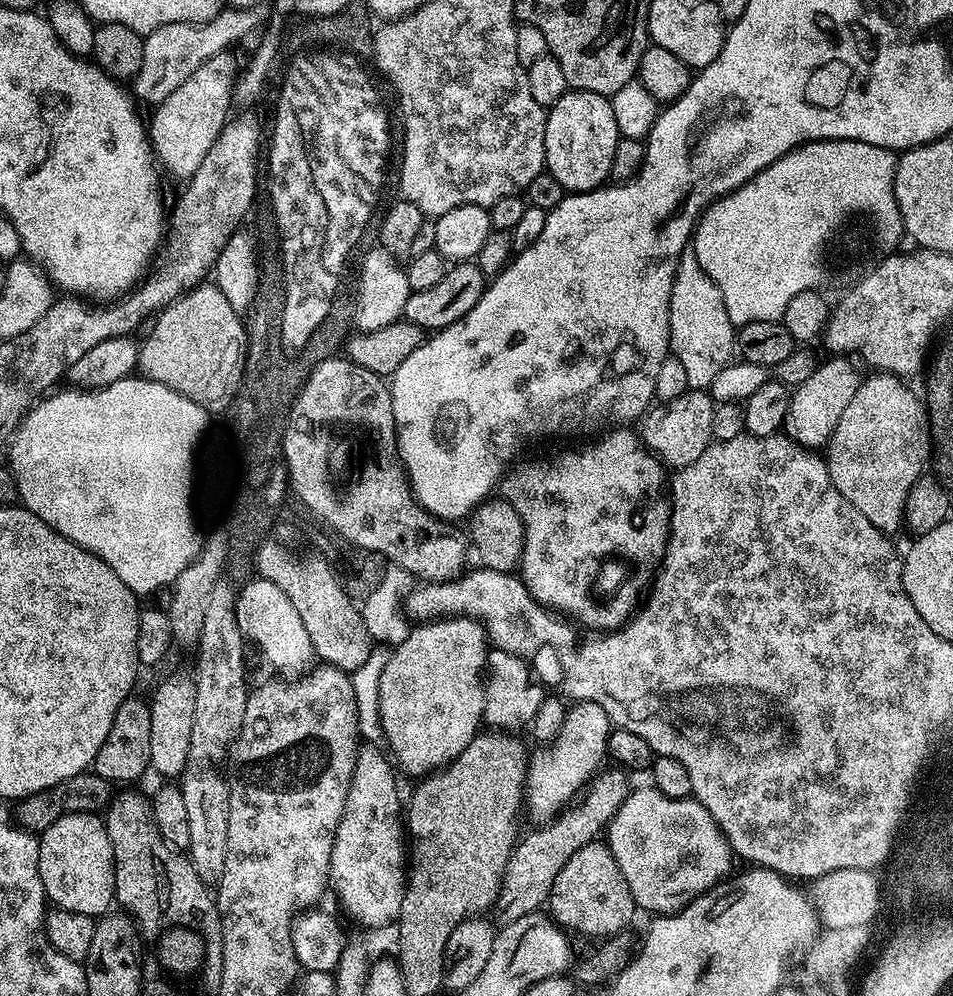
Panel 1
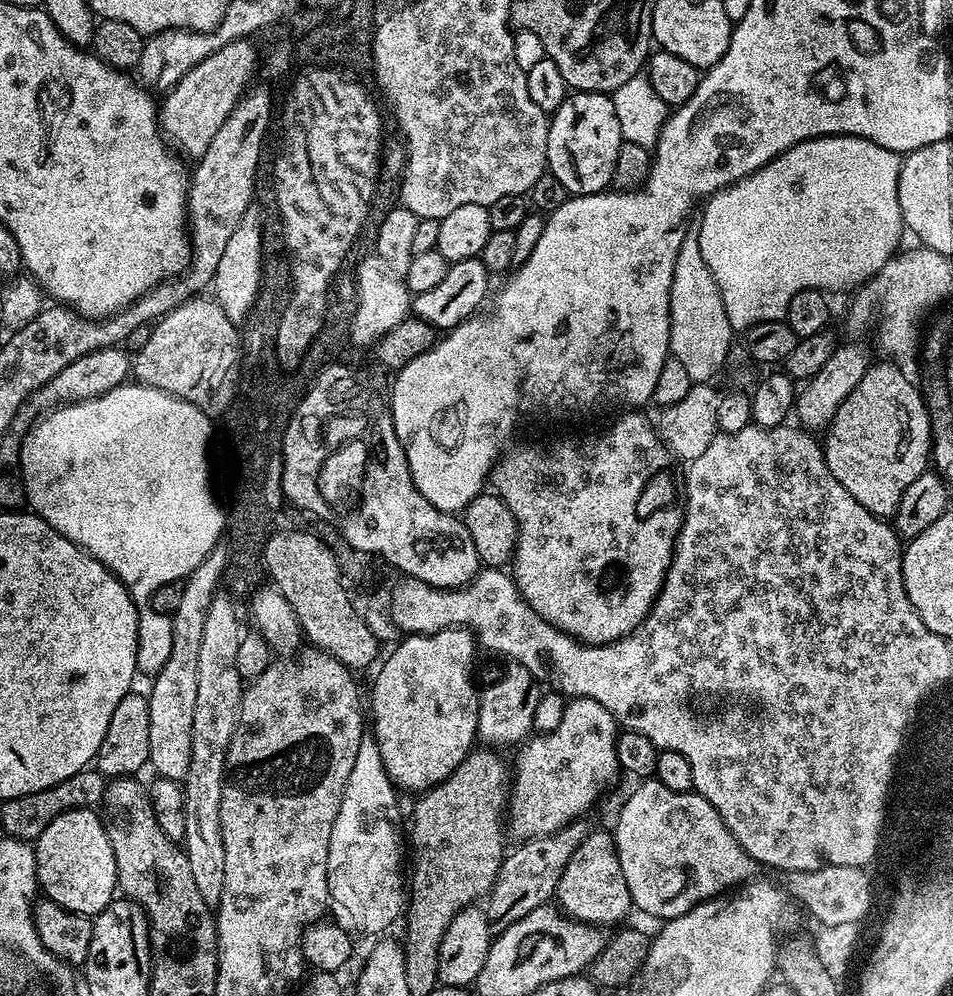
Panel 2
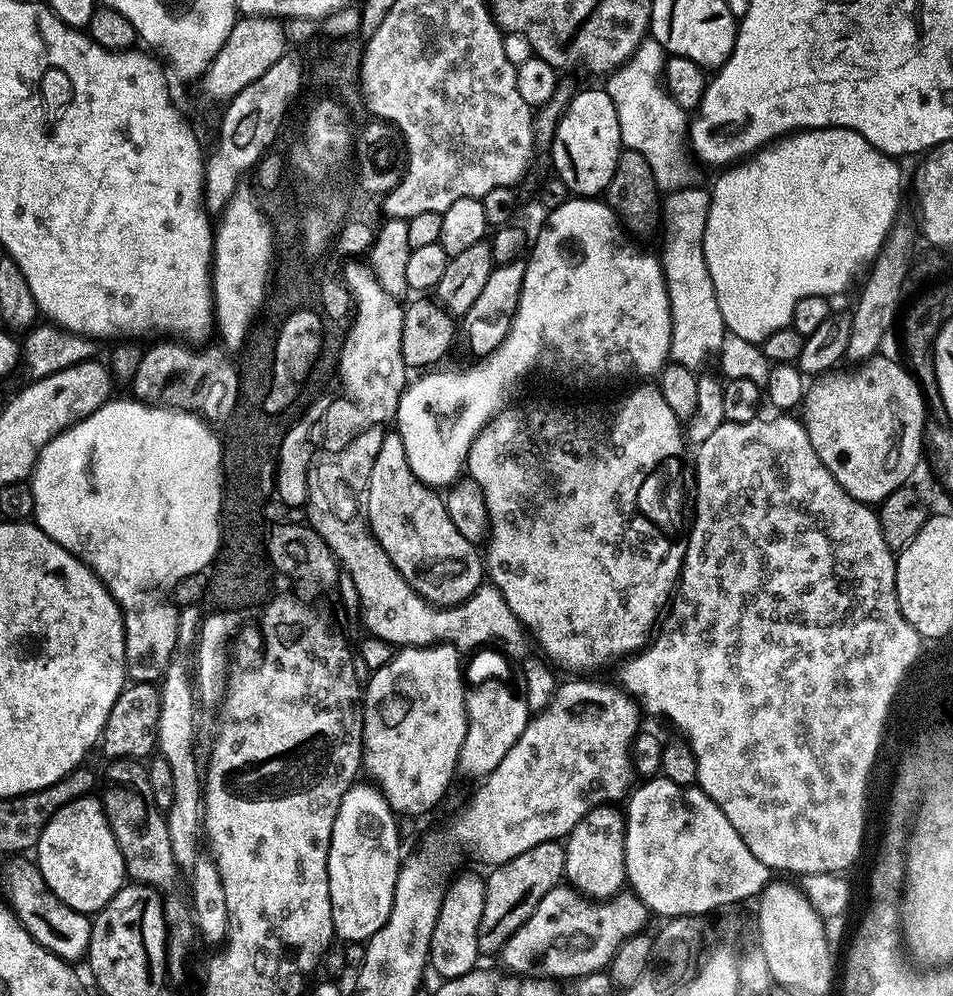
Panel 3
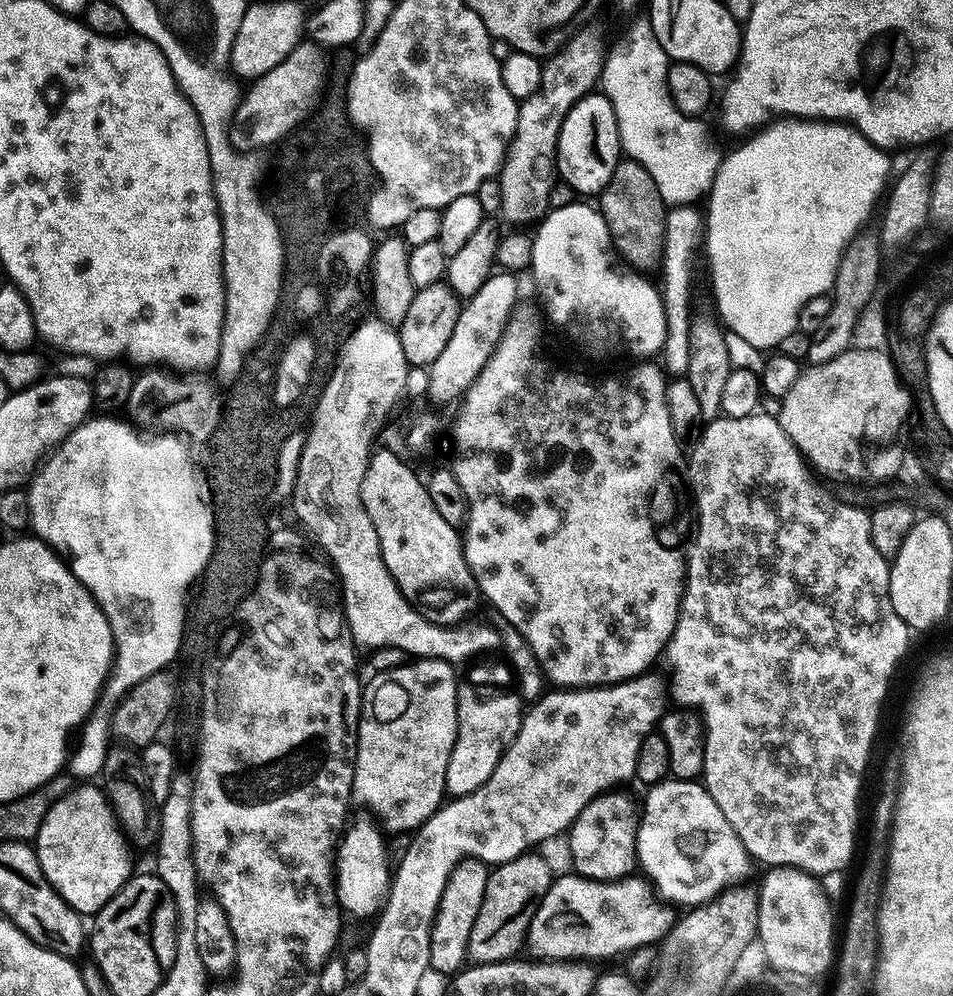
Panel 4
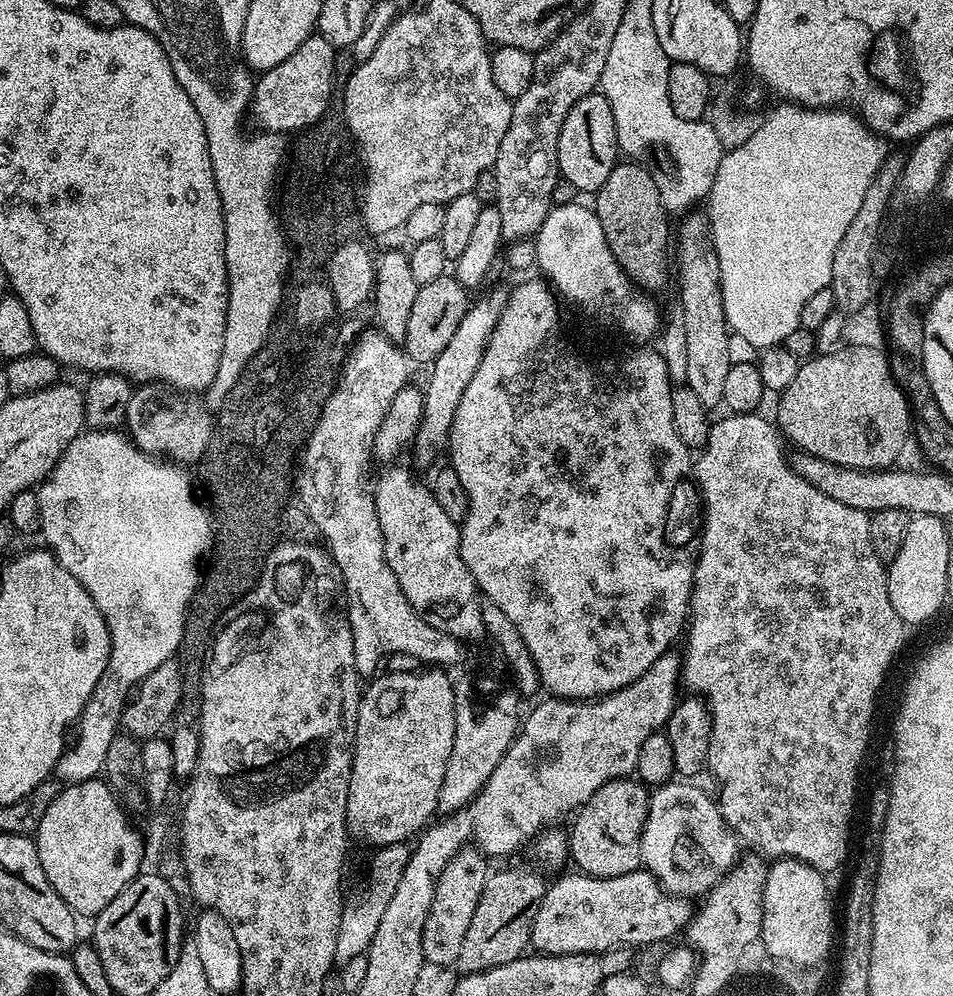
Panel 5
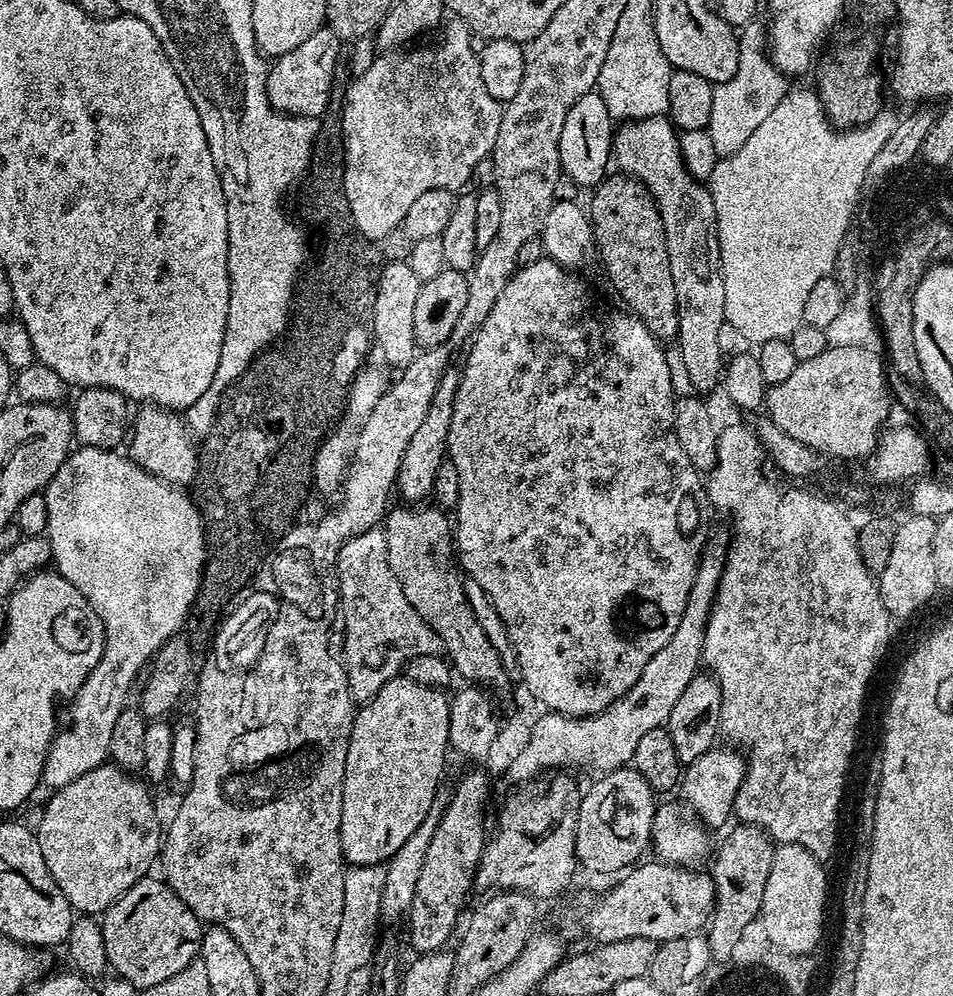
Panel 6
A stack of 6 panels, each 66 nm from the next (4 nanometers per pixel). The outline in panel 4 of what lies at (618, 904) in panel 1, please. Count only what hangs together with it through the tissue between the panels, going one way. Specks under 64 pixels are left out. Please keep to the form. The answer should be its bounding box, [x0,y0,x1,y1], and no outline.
[567,790,638,882]

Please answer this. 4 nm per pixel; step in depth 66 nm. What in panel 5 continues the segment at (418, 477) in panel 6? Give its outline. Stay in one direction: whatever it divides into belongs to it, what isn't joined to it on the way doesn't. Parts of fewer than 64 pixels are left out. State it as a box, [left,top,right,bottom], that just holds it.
[414,288,509,468]

